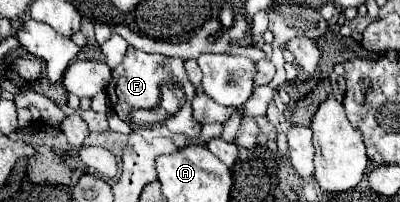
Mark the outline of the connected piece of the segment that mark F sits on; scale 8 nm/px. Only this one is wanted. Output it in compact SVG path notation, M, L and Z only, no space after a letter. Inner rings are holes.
M130 46L126 60L122 64L118 64L118 68L112 70L112 80L106 88L106 94L110 98L112 110L116 112L116 108L118 108L118 116L146 140L154 140L158 136L172 138L176 134L196 138L200 134L200 126L192 118L192 100L196 96L196 86L190 84L180 58L168 58L162 54L146 54L146 52L140 52ZM164 86L180 88L184 92L184 100L172 116L170 114L166 116L166 112L160 108L160 94L162 94Z

